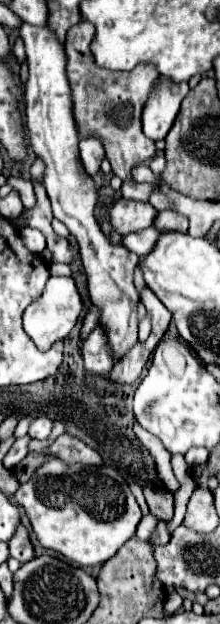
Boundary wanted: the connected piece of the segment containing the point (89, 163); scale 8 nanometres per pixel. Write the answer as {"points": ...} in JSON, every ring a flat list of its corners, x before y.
{"points":[[83,138,79,142,79,154,81,154,81,162,87,170,87,174,97,174,99,166,101,166,101,160,105,158,105,150,103,150,103,144,101,140,97,138]]}

